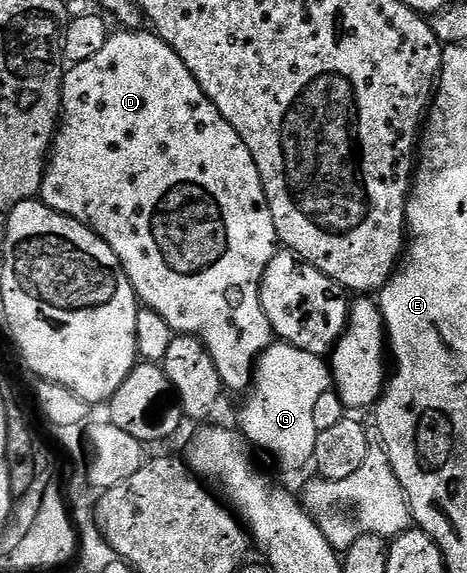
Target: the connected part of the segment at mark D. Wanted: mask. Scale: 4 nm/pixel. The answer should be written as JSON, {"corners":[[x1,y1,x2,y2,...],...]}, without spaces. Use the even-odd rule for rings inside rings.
{"corners":[[124,28,119,32,121,34,109,33,106,44,102,44,100,51,95,56,90,56,90,60,82,60,67,67,64,75,62,117,52,143,44,182,40,185,39,201,54,212,78,220,83,226,90,227,102,240,106,240,106,244,114,248,137,299,147,309,158,312,158,316,162,316,162,320,166,320,166,324,170,324,177,335,191,334,207,348,225,391,247,391,252,384,257,358,274,341,270,320,266,320,262,312,260,285,262,276,278,249,274,216,270,216,266,192,262,188,254,156,250,156,250,148,246,148,242,136,234,132,222,112,218,112,206,92,202,92,190,68,182,64,179,56,157,34,144,28]]}

